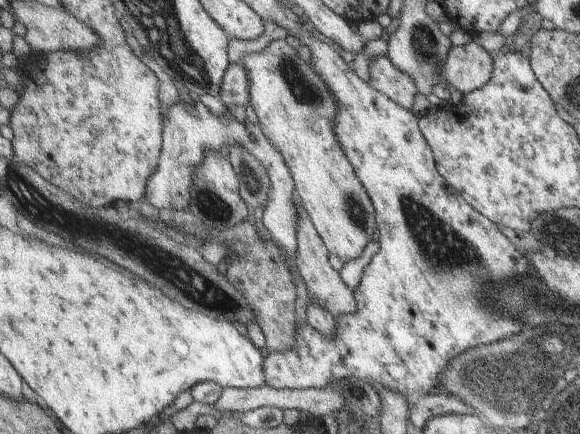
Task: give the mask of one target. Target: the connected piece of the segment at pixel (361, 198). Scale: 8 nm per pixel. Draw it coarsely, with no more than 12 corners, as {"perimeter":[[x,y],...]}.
{"perimeter":[[281,38],[244,54],[248,102],[343,262],[375,242],[337,103]]}

